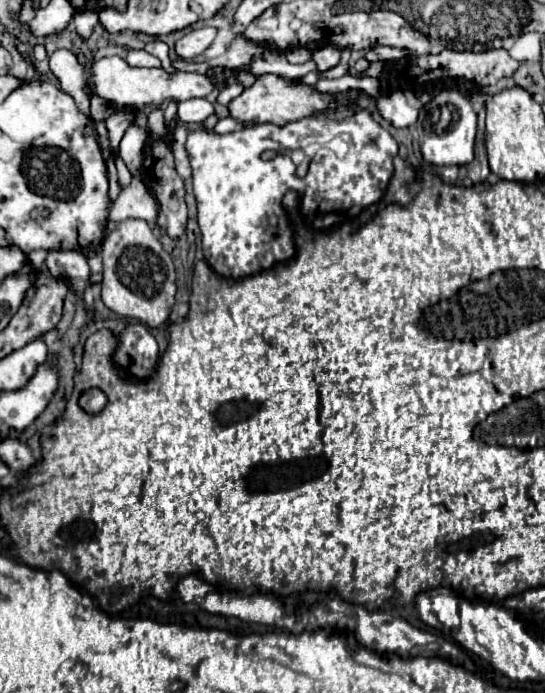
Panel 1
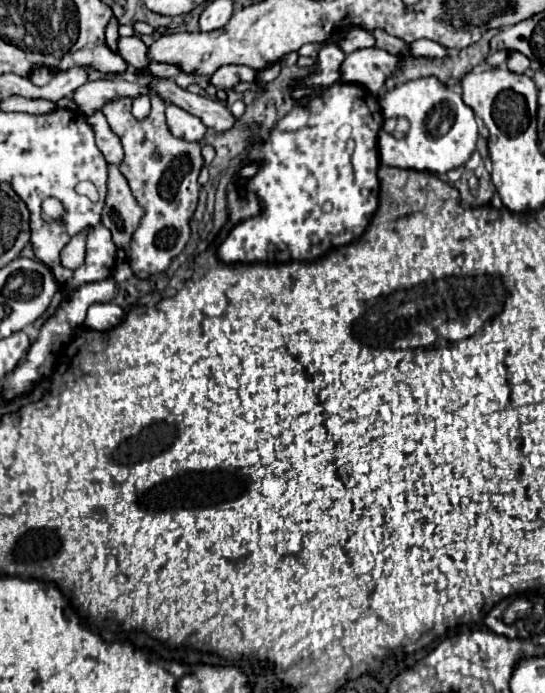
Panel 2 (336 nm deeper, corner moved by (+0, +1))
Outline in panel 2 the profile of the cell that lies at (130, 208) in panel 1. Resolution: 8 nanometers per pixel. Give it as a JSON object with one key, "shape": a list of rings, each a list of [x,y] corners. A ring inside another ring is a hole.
{"shape":[[[95,112],[93,116],[87,116],[87,122],[93,126],[95,130],[95,140],[99,150],[103,152],[107,164],[115,164],[119,166],[119,162],[123,162],[123,148],[119,138],[111,132],[105,116],[101,112]]]}

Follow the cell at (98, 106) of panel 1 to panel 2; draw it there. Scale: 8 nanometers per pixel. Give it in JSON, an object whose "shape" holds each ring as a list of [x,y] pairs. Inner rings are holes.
{"shape":[[[95,80],[79,86],[71,96],[71,100],[77,104],[79,112],[91,116],[111,100],[117,100],[123,96],[135,98],[139,94],[149,94],[149,88],[139,84],[129,84],[125,80]]]}

